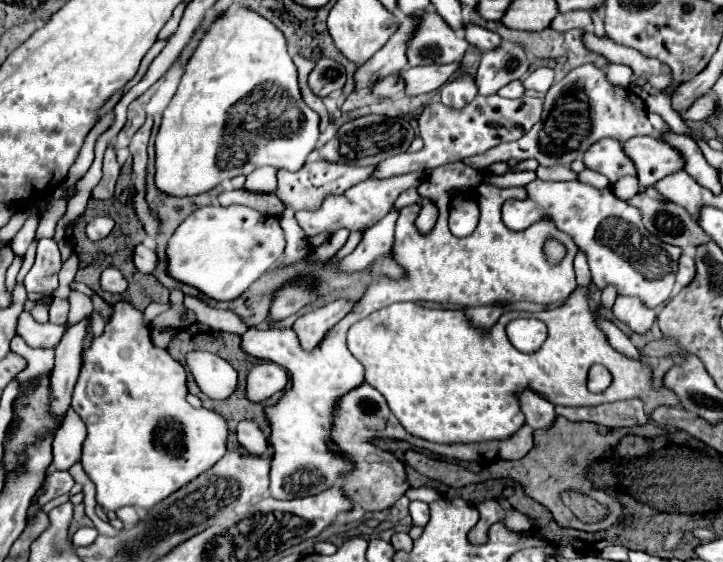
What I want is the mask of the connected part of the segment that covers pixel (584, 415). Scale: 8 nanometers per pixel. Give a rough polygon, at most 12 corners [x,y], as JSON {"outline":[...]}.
{"outline":[[640,398],[592,408],[556,406],[572,422],[646,424]]}

